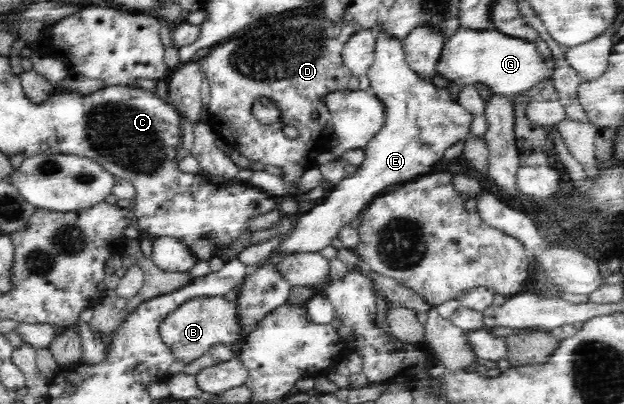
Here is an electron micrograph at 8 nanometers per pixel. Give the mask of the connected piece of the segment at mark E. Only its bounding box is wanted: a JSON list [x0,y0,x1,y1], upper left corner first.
[278,32,473,252]

